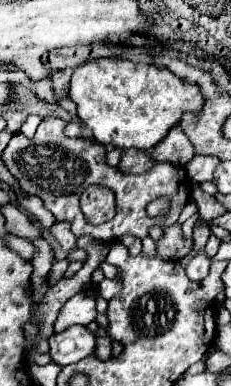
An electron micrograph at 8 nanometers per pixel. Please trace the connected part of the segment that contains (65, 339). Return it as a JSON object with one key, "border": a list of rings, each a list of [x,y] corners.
{"border":[[[85,326],[67,328],[67,332],[61,332],[61,334],[55,332],[49,338],[51,358],[59,366],[73,364],[77,360],[93,356],[95,354],[95,342],[97,342],[97,336],[93,332],[89,332]]]}

